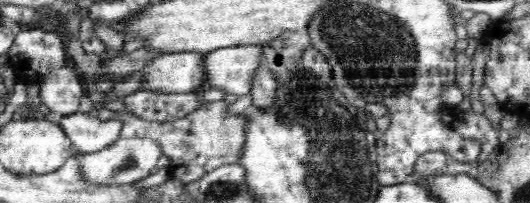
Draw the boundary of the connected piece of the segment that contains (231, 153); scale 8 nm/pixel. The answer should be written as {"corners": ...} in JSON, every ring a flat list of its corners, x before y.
{"corners":[[224,100,209,102,175,122,147,122,134,114,117,112,123,123,121,138,146,137,159,143,171,164,170,176,190,184,223,165,236,163,245,144,245,116,228,111]]}

